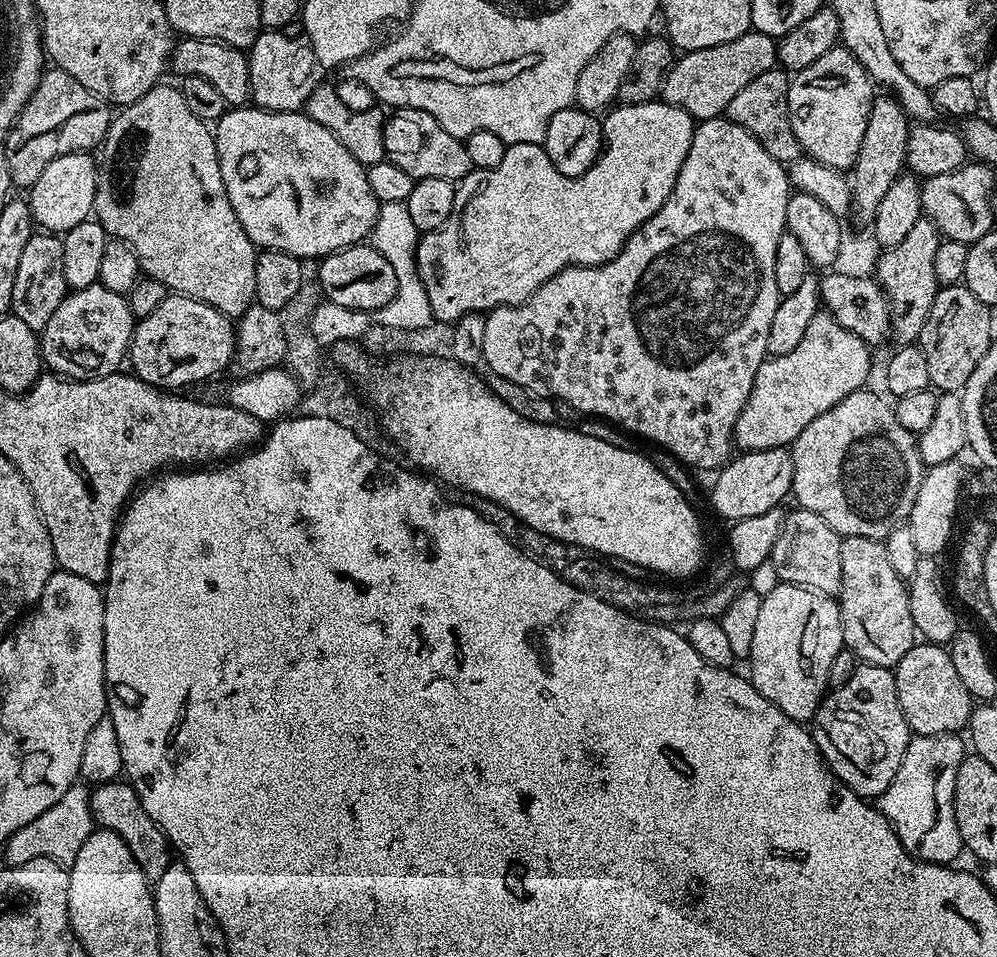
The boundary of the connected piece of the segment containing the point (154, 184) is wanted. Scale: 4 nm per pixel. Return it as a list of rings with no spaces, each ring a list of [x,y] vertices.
[[[167,82],[156,84],[138,102],[121,107],[115,113],[112,124],[108,127],[106,143],[103,145],[104,157],[98,160],[98,183],[96,186],[95,219],[100,221],[109,237],[128,244],[138,254],[141,273],[149,280],[157,280],[168,287],[169,293],[189,296],[200,300],[203,304],[214,306],[222,315],[229,318],[239,318],[256,298],[254,290],[254,266],[256,265],[257,245],[252,243],[246,230],[242,230],[242,222],[238,222],[238,214],[234,214],[234,206],[226,194],[226,186],[222,182],[222,170],[218,166],[218,150],[213,129],[205,121],[198,118],[198,114],[190,111],[186,106],[186,98],[182,98],[179,87],[172,88]]]

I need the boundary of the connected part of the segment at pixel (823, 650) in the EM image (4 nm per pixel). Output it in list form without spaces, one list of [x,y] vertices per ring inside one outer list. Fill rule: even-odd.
[[[779,582],[770,593],[762,597],[761,610],[758,612],[758,622],[754,627],[753,648],[750,657],[752,685],[782,714],[791,720],[801,722],[811,721],[820,708],[820,701],[829,691],[828,675],[830,662],[844,647],[842,622],[840,621],[840,605],[831,596],[821,596],[810,588],[803,588],[797,584]]]

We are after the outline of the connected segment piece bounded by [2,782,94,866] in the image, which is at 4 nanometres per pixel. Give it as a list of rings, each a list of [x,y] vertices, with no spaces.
[[[75,782],[62,794],[58,802],[9,837],[2,848],[5,860],[3,863],[8,866],[22,866],[22,862],[34,862],[34,858],[50,858],[59,864],[71,866],[74,858],[78,858],[78,850],[82,850],[82,842],[90,838],[93,830],[89,785]]]

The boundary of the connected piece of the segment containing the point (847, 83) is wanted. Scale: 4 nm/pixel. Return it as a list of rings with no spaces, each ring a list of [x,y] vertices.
[[[843,46],[832,48],[818,62],[795,73],[788,86],[788,113],[803,155],[831,168],[851,169],[858,158],[858,146],[862,146],[862,134],[866,134],[873,99],[872,80],[858,58]]]

